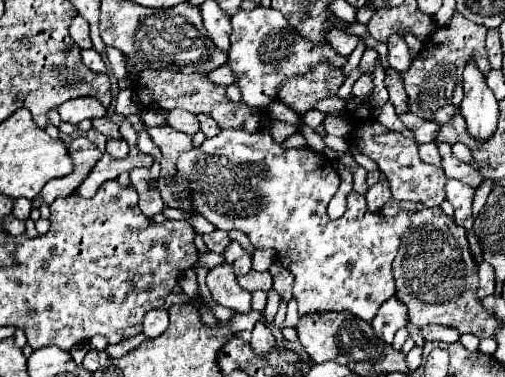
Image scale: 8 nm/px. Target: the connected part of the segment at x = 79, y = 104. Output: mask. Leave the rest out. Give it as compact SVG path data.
M79 97L79 99L69 99L65 101L59 109L59 115L65 123L81 123L83 119L99 119L105 117L105 107L93 99L93 97Z

